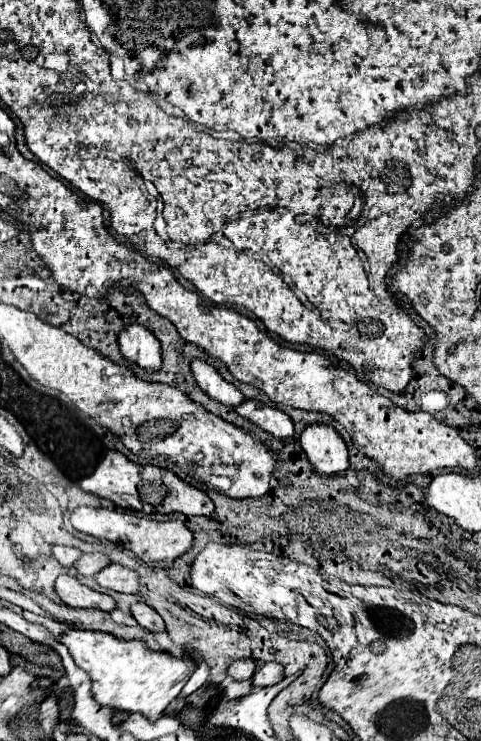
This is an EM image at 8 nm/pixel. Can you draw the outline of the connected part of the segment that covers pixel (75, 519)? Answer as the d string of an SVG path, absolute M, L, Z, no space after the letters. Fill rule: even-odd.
M77 507L71 513L71 525L77 531L89 533L97 539L105 539L105 541L113 541L123 545L125 549L133 551L137 557L141 557L141 561L145 563L165 563L165 561L173 561L179 555L187 553L191 543L193 543L193 533L185 527L183 521L173 519L173 521L153 521L153 519L145 519L139 517L133 511L113 511L113 509L103 509L103 507Z

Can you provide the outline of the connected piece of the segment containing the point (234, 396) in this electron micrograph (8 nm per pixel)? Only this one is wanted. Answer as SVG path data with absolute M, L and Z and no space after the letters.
M197 359L197 361L193 361L191 367L193 367L193 377L195 377L197 385L211 399L215 399L223 405L231 405L231 407L237 407L243 401L241 391L233 383L227 383L211 363L207 363L203 359Z

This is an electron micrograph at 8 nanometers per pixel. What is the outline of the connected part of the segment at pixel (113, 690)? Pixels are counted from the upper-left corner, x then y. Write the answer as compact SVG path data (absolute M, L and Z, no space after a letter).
M71 629L59 639L75 663L89 673L93 681L93 697L99 705L113 707L127 713L143 713L149 721L157 721L165 707L181 693L187 679L197 669L189 655L173 655L169 651L145 649L145 641L121 641L111 633Z

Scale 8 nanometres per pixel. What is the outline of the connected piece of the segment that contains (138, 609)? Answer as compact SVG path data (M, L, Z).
M135 603L135 605L131 605L131 615L137 619L137 623L143 627L143 629L147 629L147 631L163 631L165 629L165 623L163 623L163 619L161 619L161 615L153 609L153 607L149 607L149 605L145 605L145 603Z

